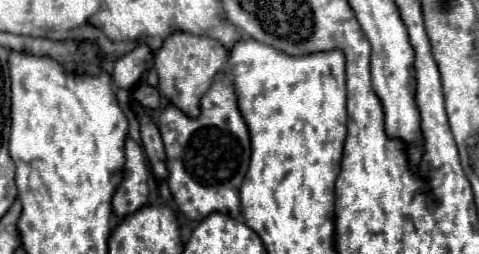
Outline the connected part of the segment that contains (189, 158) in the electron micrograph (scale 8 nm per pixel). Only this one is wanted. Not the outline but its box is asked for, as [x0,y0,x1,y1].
[158,71,250,221]

